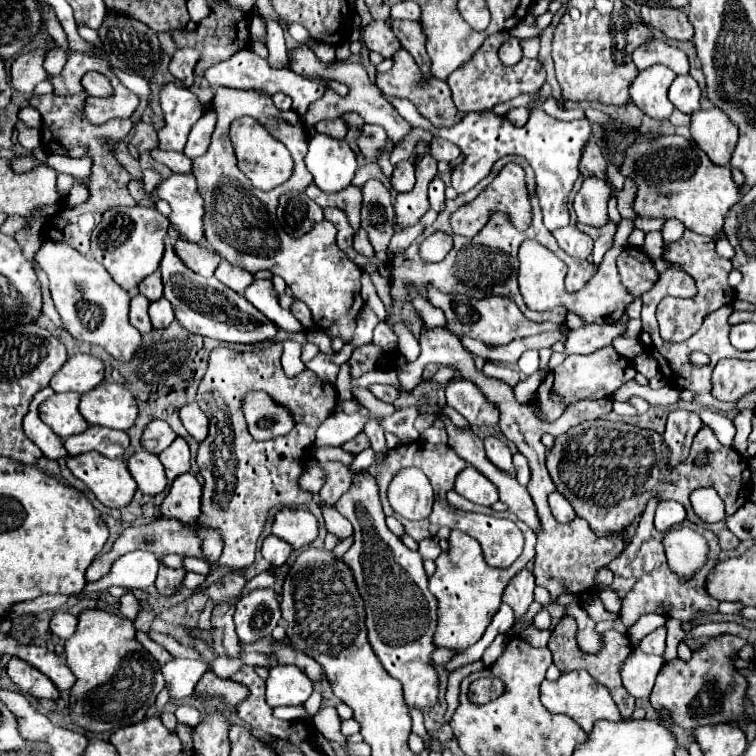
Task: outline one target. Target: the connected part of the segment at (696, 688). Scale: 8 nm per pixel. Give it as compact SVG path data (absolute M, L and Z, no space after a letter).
M719 635L705 643L693 657L685 663L673 659L663 665L657 675L655 687L651 691L651 705L655 713L661 717L661 709L669 711L675 725L683 729L695 729L699 725L711 723L735 723L739 717L747 717L743 709L745 699L745 679L733 673L729 661L737 655L737 651L745 645L741 637L735 635Z

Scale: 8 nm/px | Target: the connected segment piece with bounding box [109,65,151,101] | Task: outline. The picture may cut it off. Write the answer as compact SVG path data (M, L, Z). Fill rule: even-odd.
M109 65L109 69L111 69L111 73L117 75L117 79L119 79L129 91L133 91L139 99L145 99L145 101L151 99L151 91L149 91L149 85L147 85L147 79L145 79L145 77L139 77L139 75L133 75L133 73L125 73L125 71L119 71L119 69L113 67L113 65Z

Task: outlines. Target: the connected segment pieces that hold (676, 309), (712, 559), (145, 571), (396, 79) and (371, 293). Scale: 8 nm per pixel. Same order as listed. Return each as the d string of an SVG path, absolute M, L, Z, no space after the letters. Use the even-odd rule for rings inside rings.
M688 229L684 231L681 239L665 246L663 257L669 263L669 269L687 271L697 281L697 289L699 289L695 297L688 299L665 297L657 307L656 318L661 327L661 337L671 343L681 343L701 327L706 315L735 301L735 295L729 293L731 287L727 285L727 275L731 273L731 261L717 255L713 238Z
M657 497L649 499L633 539L627 543L623 553L607 565L619 577L637 577L639 579L635 583L635 587L623 597L621 621L627 627L631 627L641 615L647 615L647 613L659 613L665 617L675 617L679 621L693 621L697 613L713 615L713 613L717 613L717 607L719 607L719 601L707 593L706 583L707 576L718 562L721 552L717 536L710 530L699 530L709 545L707 563L693 575L691 583L679 583L679 579L675 579L675 573L671 573L667 567L667 559L665 559L665 551L663 551L663 535L665 533L657 531L653 525L653 515L655 515L658 503Z
M135 551L119 557L107 577L87 583L85 593L91 591L105 591L111 585L121 585L121 587L149 587L155 583L157 575L157 559L151 553L145 551Z
M399 49L395 55L393 55L393 67L391 71L387 73L379 73L377 79L375 79L377 87L387 95L387 97L403 97L403 99L409 99L411 103L415 103L415 107L419 109L419 113L427 119L431 119L437 127L441 125L451 125L451 123L457 123L463 115L459 111L455 111L455 105L453 105L453 99L451 99L451 89L445 81L441 79L425 79L423 73L419 71L419 67L413 63L413 57L409 51L405 49Z
M365 273L363 275L363 279L361 279L361 295L363 295L363 299L365 299L365 305L369 305L375 313L380 321L386 320L386 309L385 305L383 305L383 301L379 299L379 295L377 295L377 291L375 291L375 285L371 283L371 277Z

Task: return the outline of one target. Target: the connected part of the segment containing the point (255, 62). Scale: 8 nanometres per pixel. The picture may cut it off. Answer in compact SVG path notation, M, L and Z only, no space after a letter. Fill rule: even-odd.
M243 49L239 53L235 53L231 59L221 61L213 67L209 67L205 71L205 79L209 81L211 87L233 87L233 89L253 89L253 91L263 91L267 95L275 95L275 93L285 93L293 99L293 111L299 115L305 115L307 107L317 101L325 87L317 81L311 81L307 77L301 77L297 73L293 73L291 69L283 71L283 69L273 69L269 67L269 63L265 59L261 59L259 55L255 55L251 49Z

